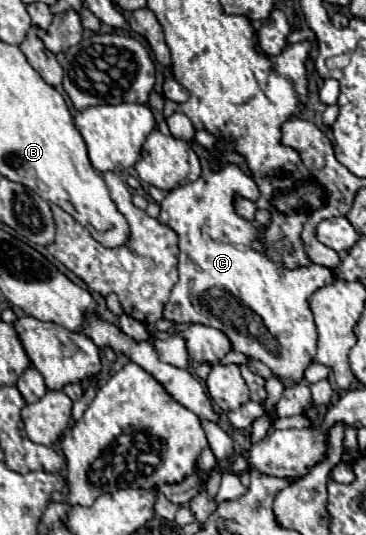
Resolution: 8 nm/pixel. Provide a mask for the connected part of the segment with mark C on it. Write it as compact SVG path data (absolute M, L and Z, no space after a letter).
M210 150L210 158L200 158L200 162L202 162L200 178L196 182L170 190L164 202L160 202L158 222L170 226L178 234L178 248L180 248L178 254L180 280L172 288L172 296L164 306L164 318L176 324L198 322L204 326L212 326L228 336L232 350L264 362L280 380L300 380L316 354L316 336L318 336L308 306L308 296L318 288L330 284L334 280L334 274L330 268L320 264L290 270L286 266L280 266L280 262L272 262L272 258L268 258L258 240L262 228L268 226L270 222L270 210L258 210L254 222L244 222L244 218L232 212L232 194L240 194L252 202L260 198L260 190L254 178L246 176L236 164L222 162L214 150Z

